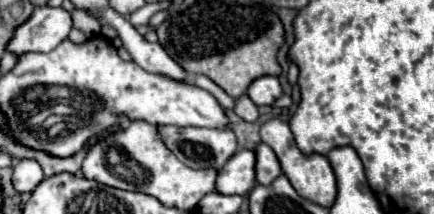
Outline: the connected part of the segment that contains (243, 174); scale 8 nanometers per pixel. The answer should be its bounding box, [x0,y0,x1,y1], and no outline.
[216,151,256,195]

